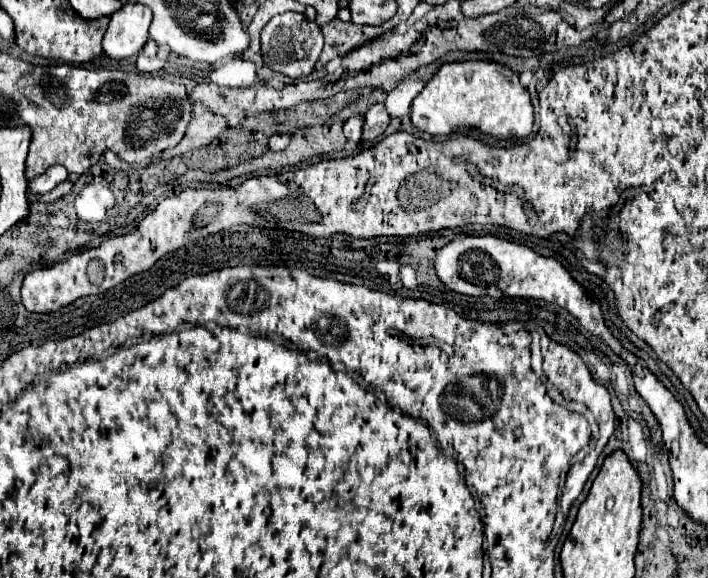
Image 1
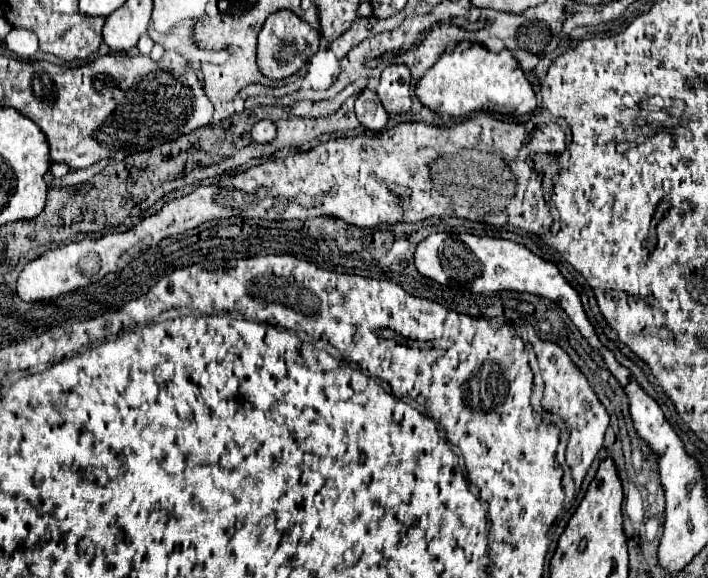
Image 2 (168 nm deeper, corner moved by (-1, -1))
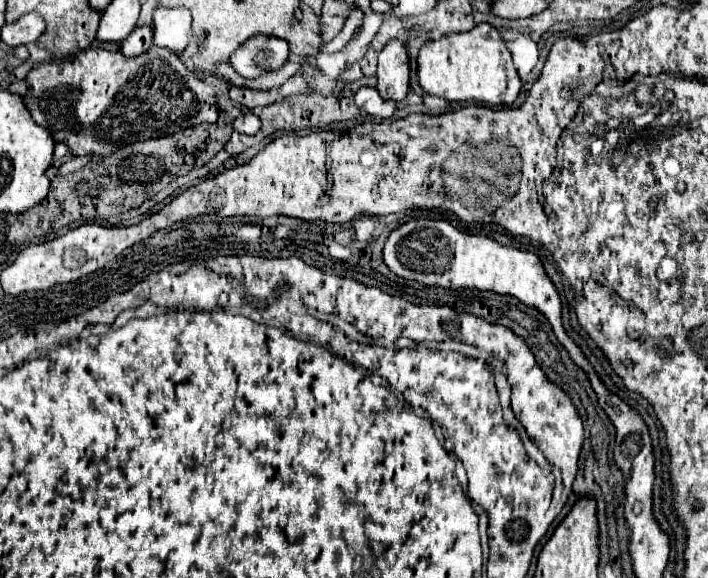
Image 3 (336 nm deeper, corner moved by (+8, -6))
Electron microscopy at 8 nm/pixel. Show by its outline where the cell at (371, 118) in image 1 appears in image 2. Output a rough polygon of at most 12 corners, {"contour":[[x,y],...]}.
{"contour":[[383,69],[379,99],[389,115],[411,109],[411,71]]}

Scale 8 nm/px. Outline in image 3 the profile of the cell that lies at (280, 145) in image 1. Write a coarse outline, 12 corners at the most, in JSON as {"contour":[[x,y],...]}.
{"contour":[[246,112],[234,120],[234,130],[254,136],[260,120]]}

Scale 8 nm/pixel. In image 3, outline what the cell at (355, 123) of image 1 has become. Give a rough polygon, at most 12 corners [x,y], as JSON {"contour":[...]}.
{"contour":[[364,86],[354,102],[370,118],[390,118],[396,102]]}

